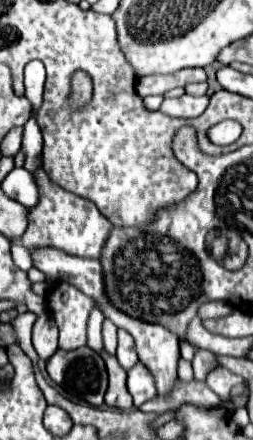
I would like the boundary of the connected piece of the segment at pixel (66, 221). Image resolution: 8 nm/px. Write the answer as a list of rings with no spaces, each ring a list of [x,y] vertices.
[[[43,169],[37,171],[35,181],[39,185],[41,203],[39,203],[39,209],[29,209],[31,225],[27,227],[27,233],[21,237],[21,243],[29,249],[31,245],[51,245],[77,257],[97,259],[101,253],[103,241],[107,239],[107,233],[111,231],[111,223],[99,213],[99,209],[91,201],[77,197],[73,193],[67,193],[59,185],[51,183]]]

